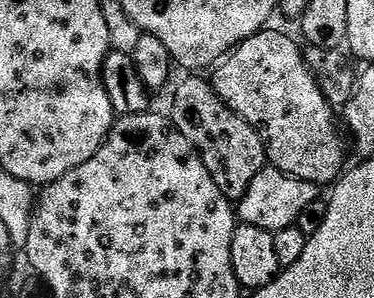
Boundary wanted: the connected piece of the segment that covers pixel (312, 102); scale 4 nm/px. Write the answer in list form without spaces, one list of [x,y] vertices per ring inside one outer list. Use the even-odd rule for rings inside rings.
[[[267,27],[261,33],[244,39],[244,43],[230,50],[218,62],[213,70],[212,84],[224,104],[261,133],[262,140],[266,142],[266,160],[273,168],[279,169],[287,177],[295,177],[319,187],[330,187],[337,182],[344,169],[342,160],[346,153],[342,150],[343,134],[339,122],[338,125],[334,122],[335,106],[326,101],[314,72],[306,63],[303,46],[299,45],[288,34],[277,33],[274,27]]]

